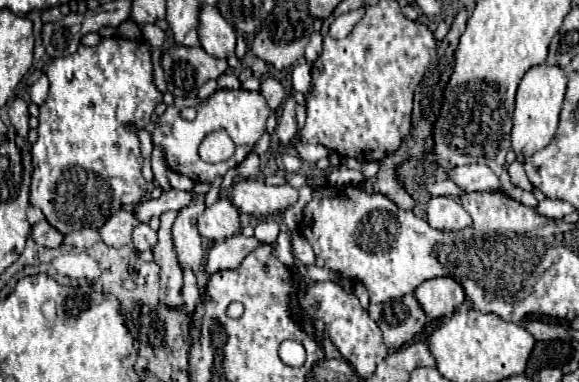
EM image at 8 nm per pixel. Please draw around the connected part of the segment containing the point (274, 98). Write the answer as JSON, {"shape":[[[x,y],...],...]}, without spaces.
{"shape":[[[268,77],[268,79],[262,81],[260,93],[264,95],[266,103],[268,103],[272,109],[278,109],[278,107],[284,103],[284,87],[282,87],[280,81],[276,81],[276,79],[272,79],[272,77]]]}

